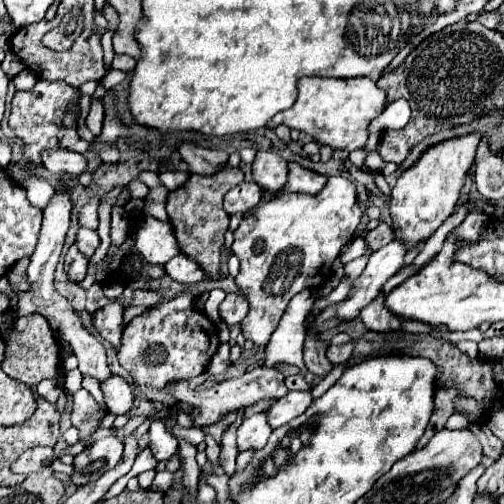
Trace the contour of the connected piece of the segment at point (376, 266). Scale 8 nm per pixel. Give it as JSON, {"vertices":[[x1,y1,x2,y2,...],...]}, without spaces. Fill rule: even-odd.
{"vertices":[[394,240,388,246,382,246,380,250,372,252,366,270,354,282,348,298,336,306,336,316,344,322,354,320,360,314,360,310,372,298,376,298,384,282,404,266,404,254,406,254,406,244,400,240]]}

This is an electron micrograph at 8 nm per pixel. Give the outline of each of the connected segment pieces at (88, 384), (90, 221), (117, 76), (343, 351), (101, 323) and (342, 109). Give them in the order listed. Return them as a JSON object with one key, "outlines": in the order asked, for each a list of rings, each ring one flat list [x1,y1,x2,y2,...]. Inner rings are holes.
{"outlines":[[[83,375,82,387,88,390,88,392,90,392,90,394,96,398,96,402,98,402,100,410,107,409,106,405,104,404,104,398,102,398,102,391,98,380,90,376]],[[92,200,90,204,86,204,80,210,80,224,88,226,88,228,96,228,96,210,98,210,98,202]],[[111,69,101,81,101,83,106,90,110,90,121,83,126,78,126,76,127,73,123,71]],[[348,342,346,346,332,346,328,348,326,356,332,364,338,364,338,362,348,362,350,356,352,356,352,350,354,350,354,342]],[[118,300,108,302,104,308,96,310,92,318,92,326,102,336,102,340,110,342,116,350,120,350,120,338,124,332,124,306]],[[368,76,360,78,302,78,298,82,298,100,290,110,276,114,268,126,274,128,278,124,286,124,288,128,296,128,306,132,320,144,328,144,332,148,344,148,348,152,362,148,368,140,368,124,382,114,386,108,386,94,376,86,376,82]]]}

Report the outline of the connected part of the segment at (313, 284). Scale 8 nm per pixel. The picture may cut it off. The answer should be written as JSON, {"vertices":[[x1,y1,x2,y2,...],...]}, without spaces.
{"vertices":[[330,176,324,190,320,190,320,194,308,196,308,194,294,192,294,194,276,196,268,204,244,216,242,224,234,232,232,252,240,258,240,274,236,276,236,284,250,302,250,310,246,318,240,322,246,340,252,340,256,346,268,344,290,298,304,288,318,288,322,282,328,280,332,262,338,258,340,250,354,238,360,218,362,218,362,210,356,204,356,184,342,176]]}

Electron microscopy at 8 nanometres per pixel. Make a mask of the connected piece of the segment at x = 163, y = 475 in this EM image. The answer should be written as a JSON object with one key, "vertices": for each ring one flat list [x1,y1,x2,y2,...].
{"vertices":[[164,470,157,472,153,484,147,489,149,491,160,491,165,493,170,489,173,482,173,474]]}

